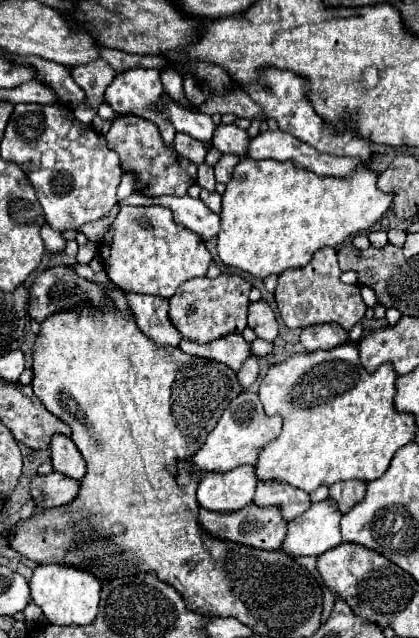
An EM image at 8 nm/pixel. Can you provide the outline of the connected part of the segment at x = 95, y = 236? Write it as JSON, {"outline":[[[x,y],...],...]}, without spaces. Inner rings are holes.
{"outline":[[[118,203],[113,206],[112,210],[103,216],[102,218],[90,222],[87,224],[87,230],[79,228],[78,231],[82,231],[87,234],[87,238],[94,243],[99,243],[104,234],[109,230],[111,224],[113,223],[114,218],[119,212],[120,205]]]}

